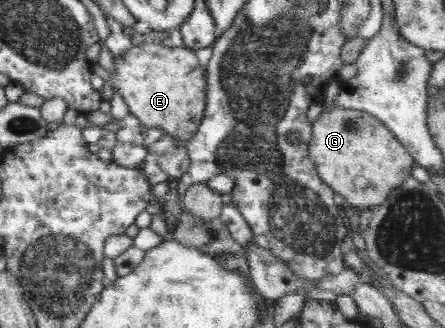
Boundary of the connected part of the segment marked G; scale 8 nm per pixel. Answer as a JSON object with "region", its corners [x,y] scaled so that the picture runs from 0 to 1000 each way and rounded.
{"region":[[[742,326],[703,372],[694,485],[710,503],[721,549],[737,558],[775,613],[813,637],[856,628],[890,573],[921,543],[933,497],[899,427],[825,338]]]}

